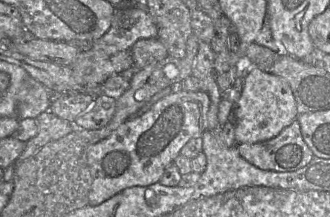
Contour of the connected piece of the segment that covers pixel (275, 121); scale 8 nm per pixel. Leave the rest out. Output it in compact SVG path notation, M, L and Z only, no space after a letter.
M251 67L246 71L241 97L233 104L228 121L234 126L237 143L257 143L276 137L298 115L296 100L289 84L270 72Z

